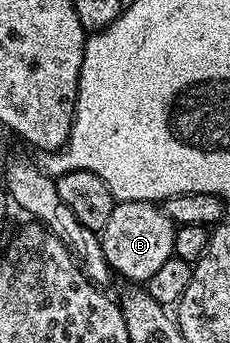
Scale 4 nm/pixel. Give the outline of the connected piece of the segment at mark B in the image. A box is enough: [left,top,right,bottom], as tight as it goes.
[100,200,176,282]

